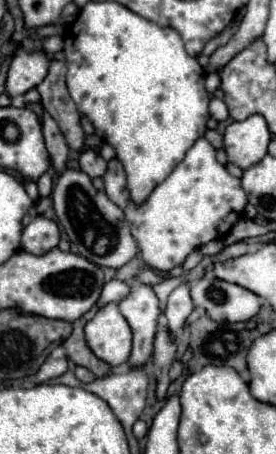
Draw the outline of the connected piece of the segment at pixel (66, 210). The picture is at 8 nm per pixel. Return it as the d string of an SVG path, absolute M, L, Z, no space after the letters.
M66 169L58 177L58 181L52 189L52 201L54 201L56 217L70 239L72 253L82 255L100 267L114 267L114 269L126 265L138 253L136 241L130 233L130 227L128 227L120 207L116 207L106 197L104 191L94 189L90 177L84 175L82 171Z

